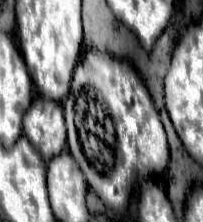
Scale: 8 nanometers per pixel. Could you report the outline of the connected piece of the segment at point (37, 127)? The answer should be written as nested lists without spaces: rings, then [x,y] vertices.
[[[41,97],[33,99],[23,119],[23,135],[39,151],[45,163],[53,159],[53,155],[59,155],[67,143],[61,103]]]

